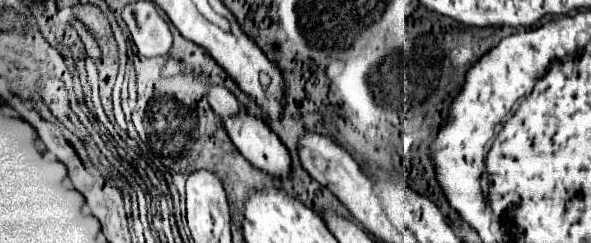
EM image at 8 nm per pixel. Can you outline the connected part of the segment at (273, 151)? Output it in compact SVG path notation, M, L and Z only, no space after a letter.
M242 110L240 116L226 120L224 128L234 146L252 166L274 178L290 178L290 152L278 140L278 136L266 126L264 120L254 118L246 110Z

